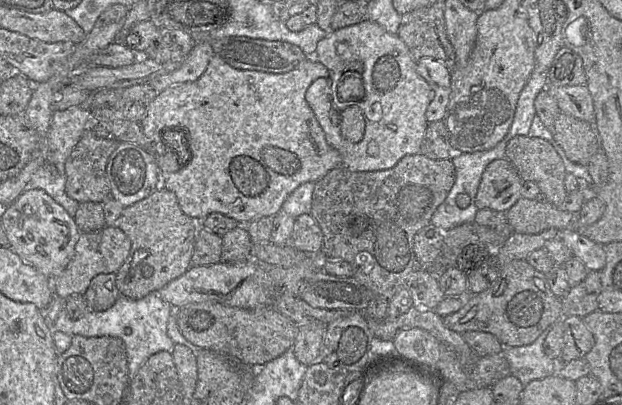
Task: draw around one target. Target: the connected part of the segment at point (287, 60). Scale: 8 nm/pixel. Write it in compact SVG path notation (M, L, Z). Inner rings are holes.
M224 37L210 42L214 55L239 70L286 73L307 58L297 46L285 41Z

